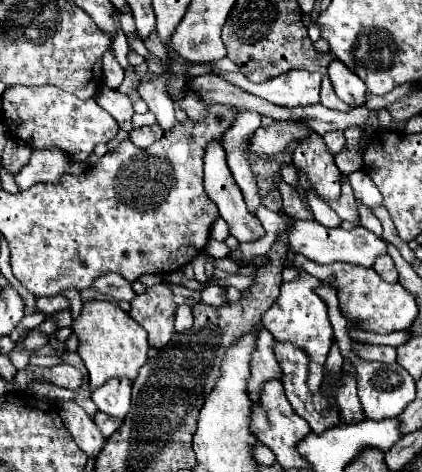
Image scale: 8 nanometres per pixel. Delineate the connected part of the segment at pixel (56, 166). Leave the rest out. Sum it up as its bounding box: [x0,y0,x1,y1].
[16,148,86,190]

